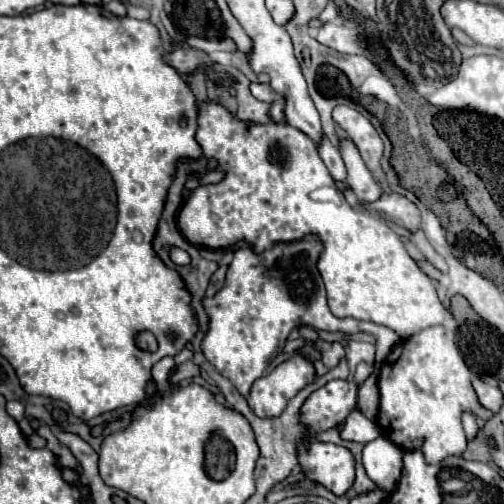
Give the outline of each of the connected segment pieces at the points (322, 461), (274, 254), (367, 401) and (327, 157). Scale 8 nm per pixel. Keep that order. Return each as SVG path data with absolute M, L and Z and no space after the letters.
M312 441L300 447L300 467L310 481L322 483L336 495L344 495L355 480L354 455L332 443Z
M304 235L296 241L278 241L264 253L256 253L252 245L240 247L234 251L224 287L212 299L204 299L210 329L202 341L202 353L218 373L236 385L242 395L248 395L252 381L256 381L256 377L260 377L268 367L268 361L282 351L296 325L308 323L314 329L342 331L348 335L358 331L372 333L376 337L378 363L382 363L400 341L400 337L384 325L332 315L326 303L326 287L318 271L322 249L322 241L316 235Z
M376 363L376 371L374 375L360 387L358 393L358 409L368 417L368 419L376 419L376 405L378 405L378 389L376 389L376 377L378 377L378 363Z
M322 135L322 139L320 139L320 143L316 145L316 149L318 149L324 165L326 165L328 171L332 173L332 177L338 179L338 181L344 181L344 179L346 179L346 177L344 177L344 161L342 161L338 149L330 143L330 139L328 139L326 135Z

